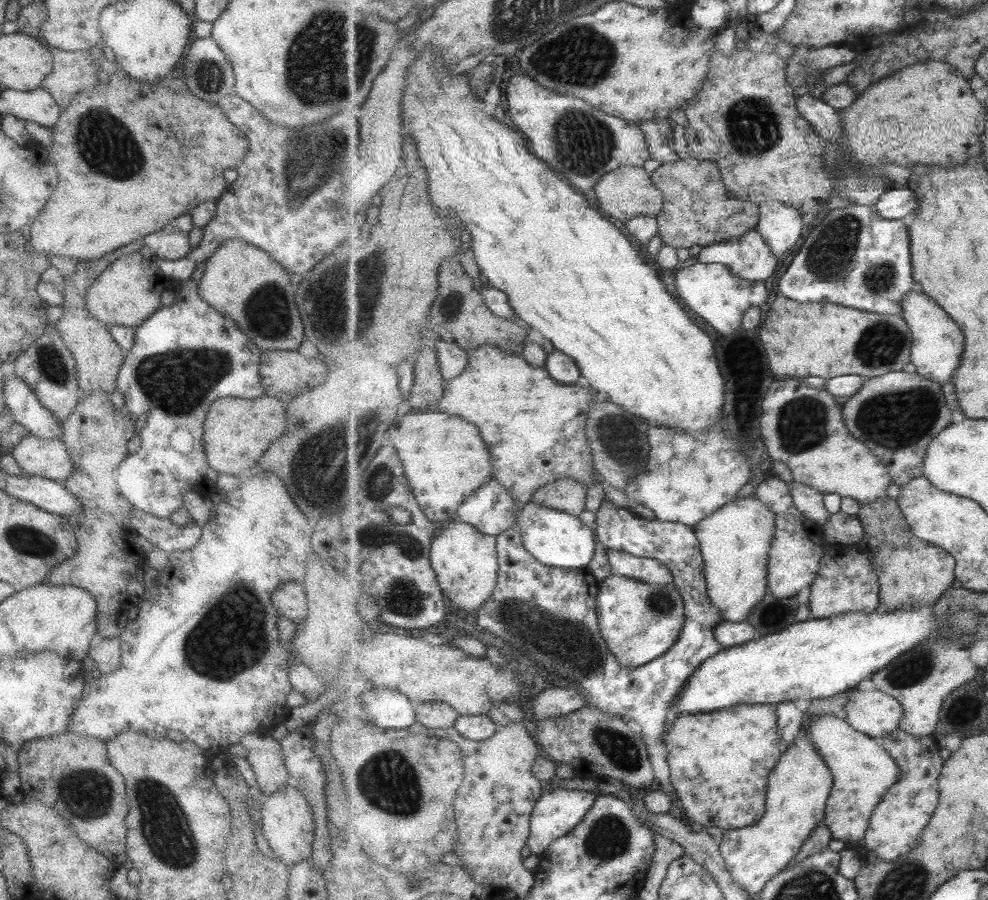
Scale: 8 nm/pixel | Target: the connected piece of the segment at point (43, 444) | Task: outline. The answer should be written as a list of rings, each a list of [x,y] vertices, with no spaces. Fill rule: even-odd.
[[[28,434],[10,452],[20,470],[27,475],[63,482],[73,470],[61,438],[40,439]]]

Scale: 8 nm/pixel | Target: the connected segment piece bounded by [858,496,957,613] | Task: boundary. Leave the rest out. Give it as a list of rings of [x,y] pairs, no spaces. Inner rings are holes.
[[[885,497],[873,503],[862,505],[859,516],[865,526],[865,539],[867,539],[868,552],[875,572],[878,572],[880,582],[881,609],[879,611],[895,612],[905,607],[922,607],[939,601],[955,582],[957,559],[947,549],[915,537],[907,518],[902,512],[897,499]]]

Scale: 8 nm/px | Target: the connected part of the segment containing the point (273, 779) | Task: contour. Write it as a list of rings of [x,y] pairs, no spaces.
[[[249,732],[238,744],[248,752],[245,760],[254,773],[256,785],[264,795],[270,796],[277,789],[292,783],[283,763],[280,742],[271,736]]]

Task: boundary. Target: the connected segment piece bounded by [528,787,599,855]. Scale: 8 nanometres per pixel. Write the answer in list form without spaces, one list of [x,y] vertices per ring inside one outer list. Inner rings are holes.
[[[559,788],[549,790],[543,794],[542,800],[536,805],[535,813],[531,818],[531,839],[528,840],[528,848],[531,854],[540,855],[544,853],[554,840],[569,834],[575,830],[578,824],[586,819],[591,808],[594,808],[599,795],[596,791],[583,791],[575,788]]]

